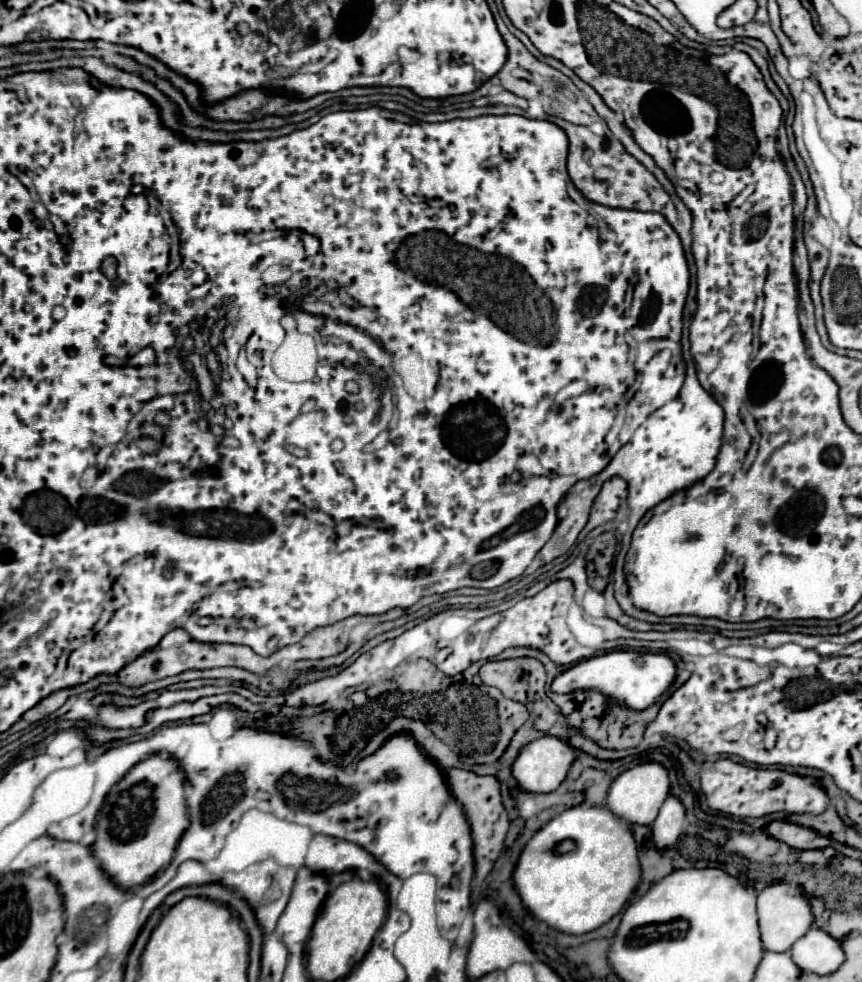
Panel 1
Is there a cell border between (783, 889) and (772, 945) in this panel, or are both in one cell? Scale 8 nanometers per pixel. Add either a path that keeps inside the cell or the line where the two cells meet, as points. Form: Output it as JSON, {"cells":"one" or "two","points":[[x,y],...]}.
{"cells":"one","points":[[780,917]]}

